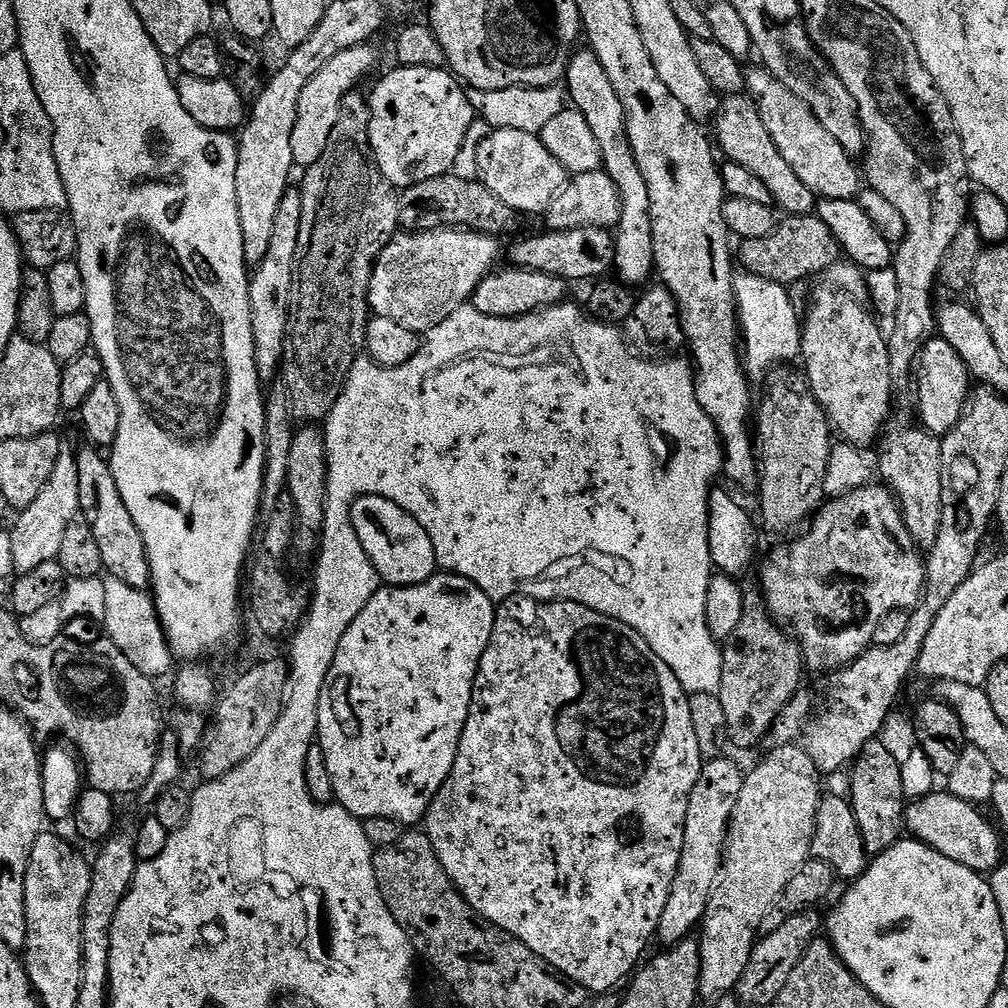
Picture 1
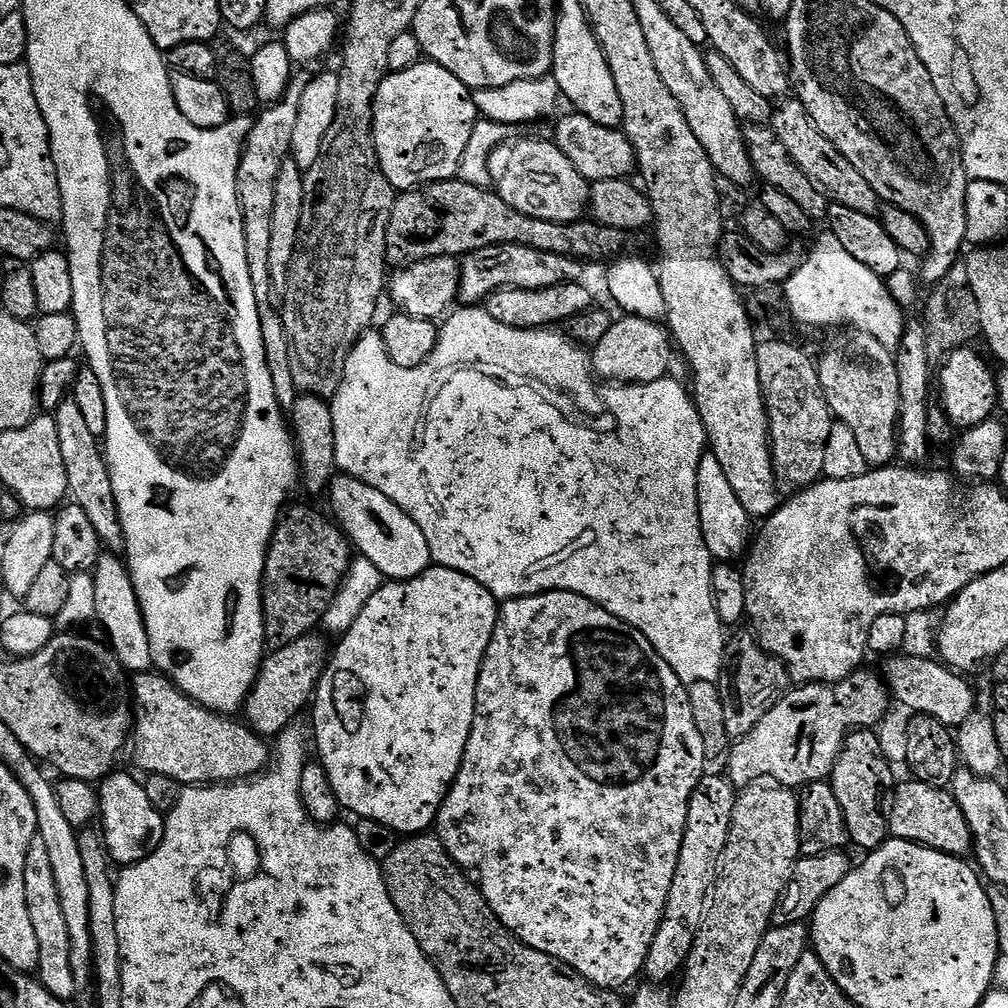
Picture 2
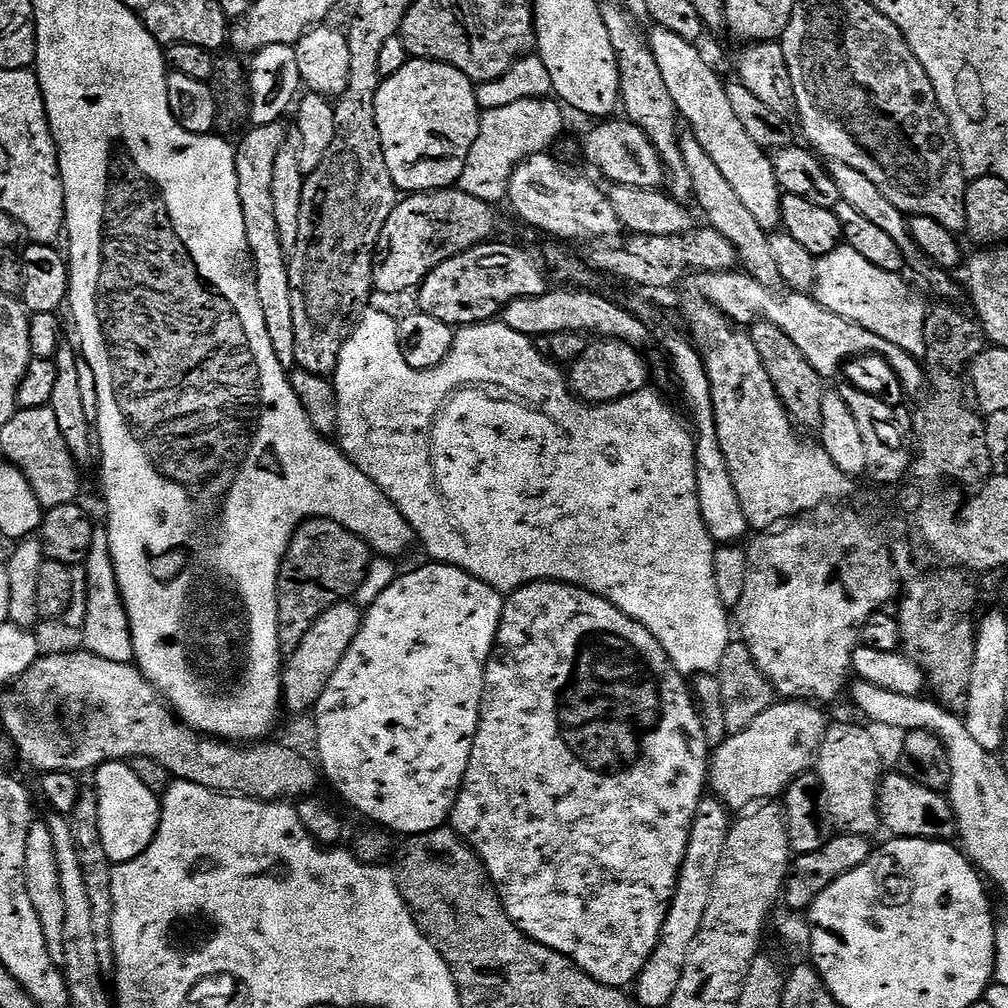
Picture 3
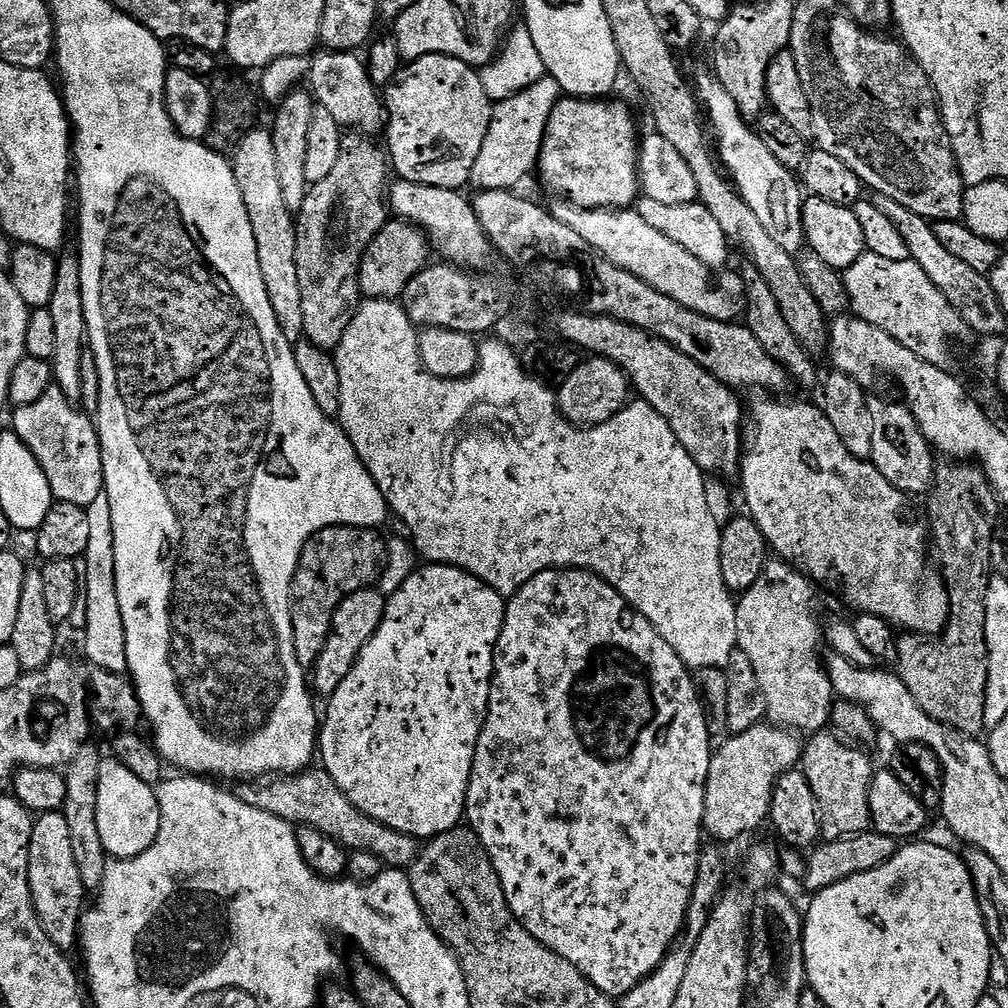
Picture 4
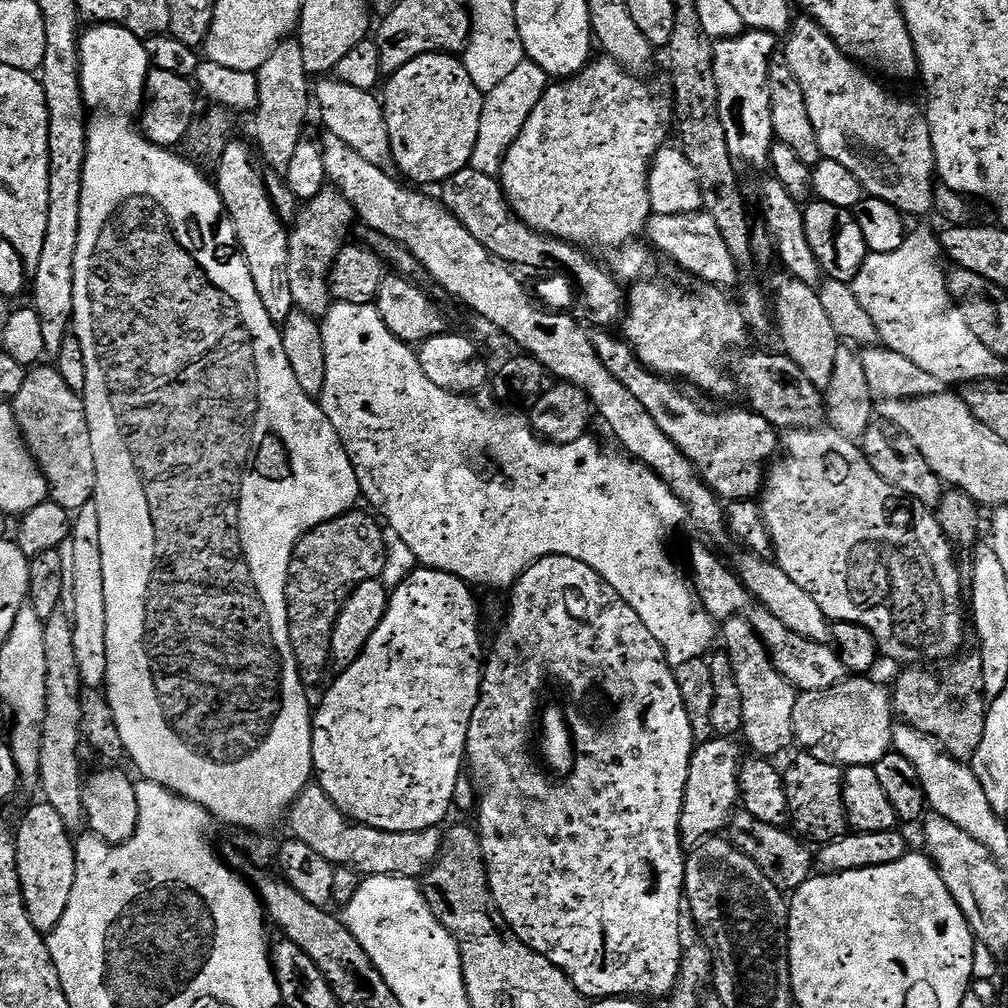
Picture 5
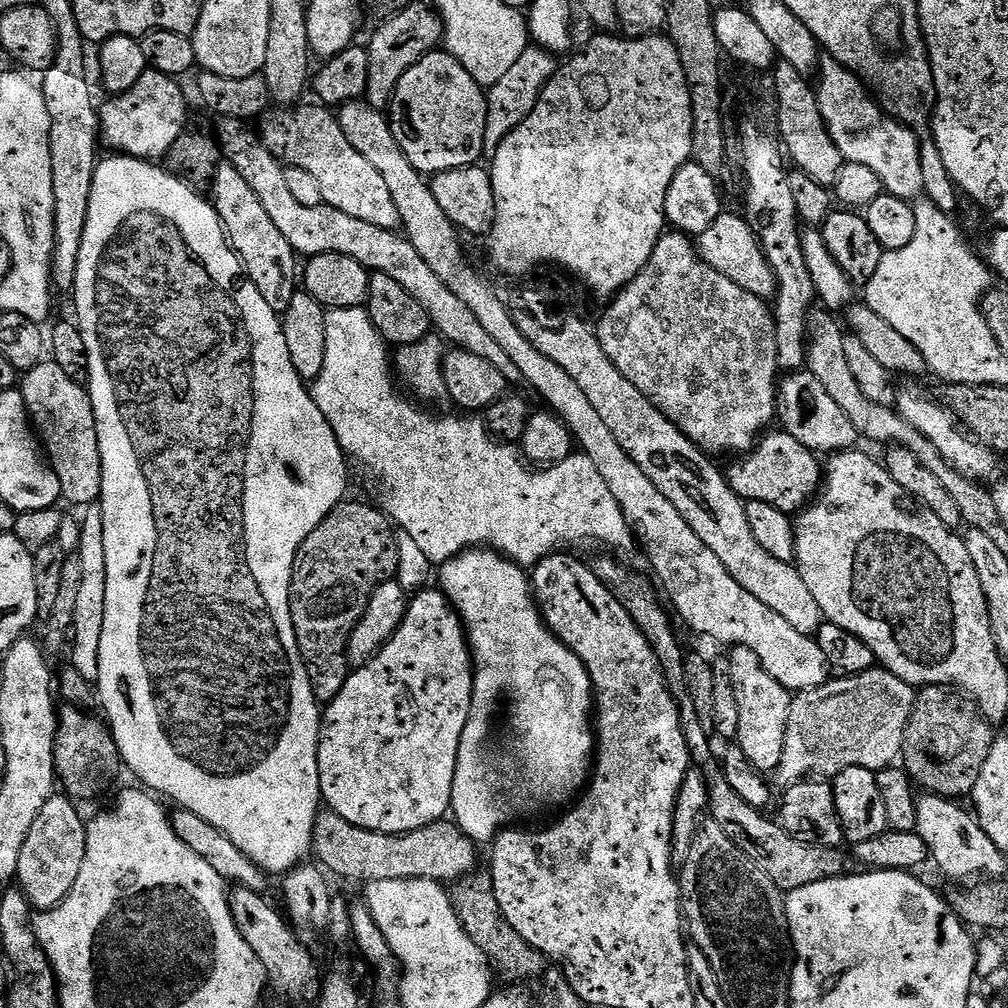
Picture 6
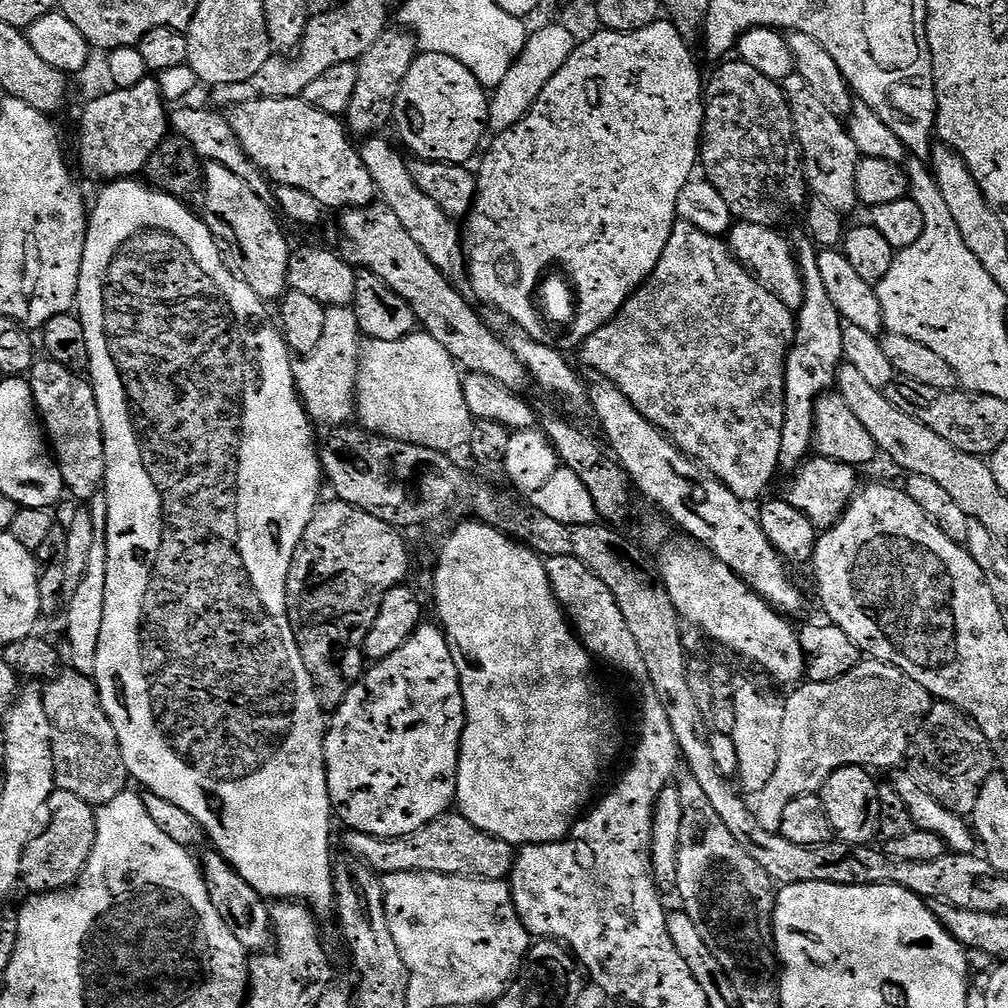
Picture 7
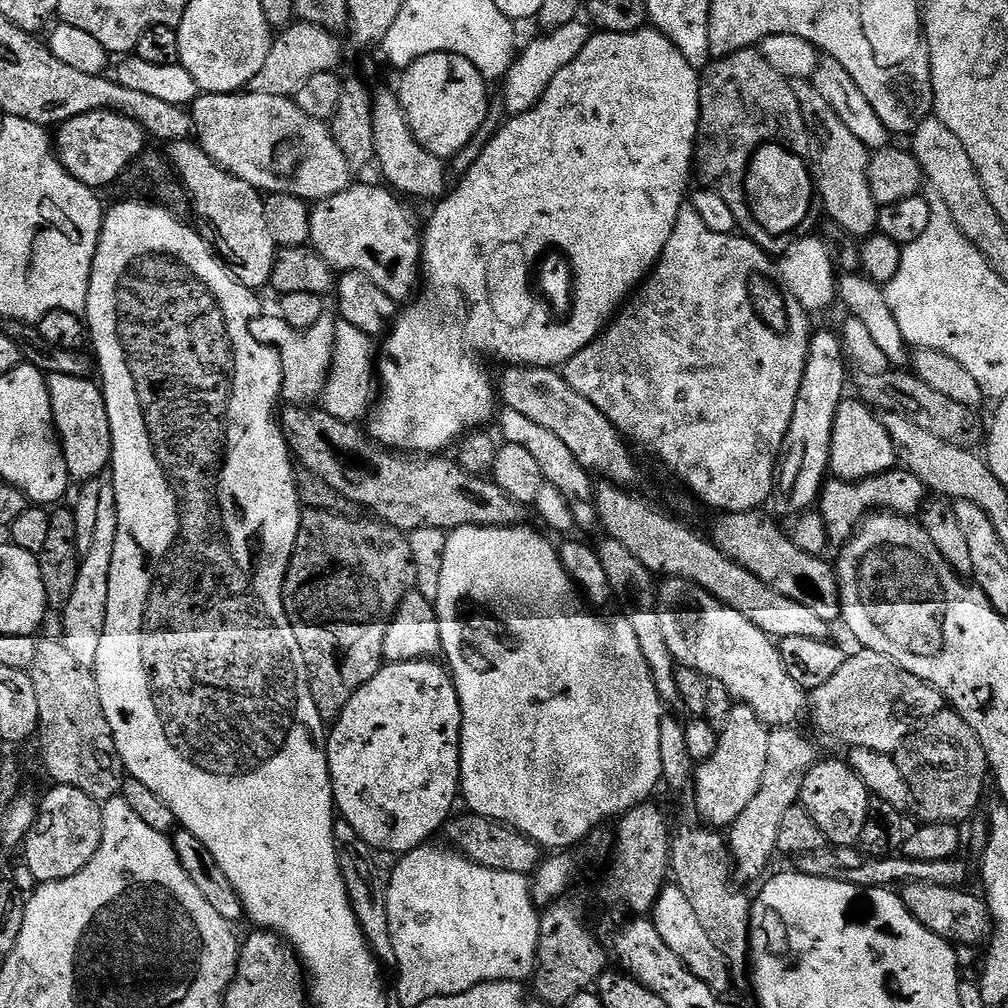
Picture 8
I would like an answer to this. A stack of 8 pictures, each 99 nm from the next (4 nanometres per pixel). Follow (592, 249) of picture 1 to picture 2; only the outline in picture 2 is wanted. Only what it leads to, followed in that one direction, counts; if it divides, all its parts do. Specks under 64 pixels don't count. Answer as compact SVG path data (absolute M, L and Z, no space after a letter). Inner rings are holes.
M495 244L482 250L474 250L458 264L458 300L464 306L480 306L488 295L500 288L542 290L559 284L574 284L581 279L581 261L571 260L562 254L542 254L542 250L530 250L517 244Z

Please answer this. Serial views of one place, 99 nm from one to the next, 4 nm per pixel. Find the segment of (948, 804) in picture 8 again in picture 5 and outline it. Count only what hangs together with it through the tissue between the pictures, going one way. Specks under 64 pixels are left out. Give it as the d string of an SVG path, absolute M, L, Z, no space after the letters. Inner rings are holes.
M975 655L961 664L953 663L945 676L927 672L924 666L908 666L896 680L894 708L904 715L903 723L926 737L939 741L940 747L957 760L964 762L976 755L984 737L986 693L984 691L984 663Z

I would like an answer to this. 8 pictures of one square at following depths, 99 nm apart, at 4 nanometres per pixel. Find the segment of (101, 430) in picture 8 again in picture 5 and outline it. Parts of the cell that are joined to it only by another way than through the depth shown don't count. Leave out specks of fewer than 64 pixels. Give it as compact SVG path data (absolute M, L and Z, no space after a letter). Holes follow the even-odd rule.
M36 366L29 371L22 390L10 401L20 432L36 460L36 465L44 471L48 480L48 495L58 506L69 510L85 508L93 503L96 494L96 467L94 466L94 446L90 446L90 426L88 410L83 395L70 386L66 386L66 378L62 378L59 367L44 368Z

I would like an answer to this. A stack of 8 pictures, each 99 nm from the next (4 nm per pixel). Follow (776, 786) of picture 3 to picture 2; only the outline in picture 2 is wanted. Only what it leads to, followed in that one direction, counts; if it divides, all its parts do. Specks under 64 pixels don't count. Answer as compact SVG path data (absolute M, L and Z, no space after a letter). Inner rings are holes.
M857 670L837 684L802 684L784 693L782 699L746 734L735 741L726 753L726 775L737 789L743 790L757 782L775 782L785 788L799 790L815 780L828 780L833 775L838 761L845 751L850 733L857 730L872 730L884 720L890 705L887 683L879 675Z

